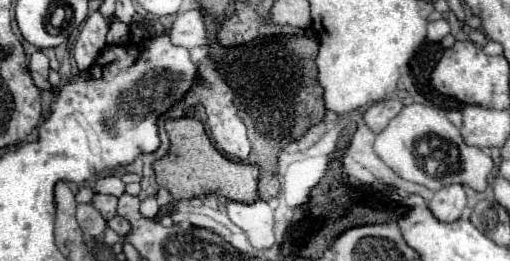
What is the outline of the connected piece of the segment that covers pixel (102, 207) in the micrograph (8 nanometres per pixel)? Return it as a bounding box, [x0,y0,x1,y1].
[92,194,118,220]

